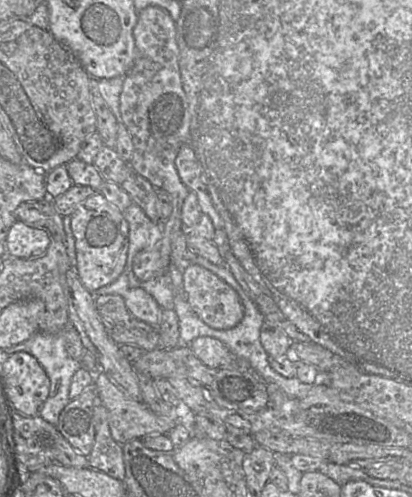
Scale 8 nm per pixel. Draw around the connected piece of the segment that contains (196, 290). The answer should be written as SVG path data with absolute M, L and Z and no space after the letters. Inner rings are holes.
M191 264L182 272L183 287L189 305L197 316L210 327L223 330L235 327L244 316L244 308L237 292L212 271Z

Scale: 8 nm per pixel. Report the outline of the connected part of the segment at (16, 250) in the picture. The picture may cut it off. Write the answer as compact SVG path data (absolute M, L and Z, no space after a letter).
M16 221L6 237L6 255L18 258L36 258L43 255L52 236L43 227L34 227Z

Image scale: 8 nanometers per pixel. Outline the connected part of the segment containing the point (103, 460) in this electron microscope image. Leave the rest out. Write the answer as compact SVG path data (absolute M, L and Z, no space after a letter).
M96 396L95 439L87 455L88 467L122 481L125 477L122 445L112 438L107 410Z

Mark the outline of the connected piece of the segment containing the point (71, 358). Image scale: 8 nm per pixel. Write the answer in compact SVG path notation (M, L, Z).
M67 323L58 333L42 334L41 332L37 332L28 340L10 347L9 350L11 354L26 352L32 355L44 368L50 381L50 390L38 416L56 425L60 413L71 401L69 397L71 380L76 371L81 369L78 361L81 361L84 350L86 350L79 333L70 323Z

